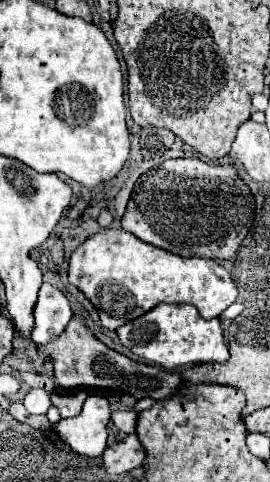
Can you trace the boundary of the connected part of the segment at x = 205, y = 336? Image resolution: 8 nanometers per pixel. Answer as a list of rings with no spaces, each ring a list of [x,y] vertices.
[[[160,303],[142,317],[122,325],[116,333],[122,345],[134,355],[168,371],[192,363],[224,363],[230,357],[220,319],[202,319],[196,307],[186,303]]]

